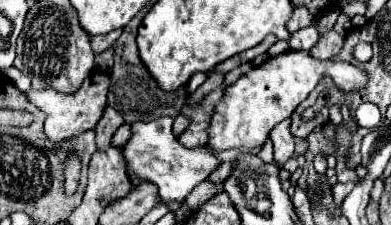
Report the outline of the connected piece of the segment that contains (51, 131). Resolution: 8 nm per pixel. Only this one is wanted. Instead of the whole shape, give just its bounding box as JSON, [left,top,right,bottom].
[29,71,109,149]

